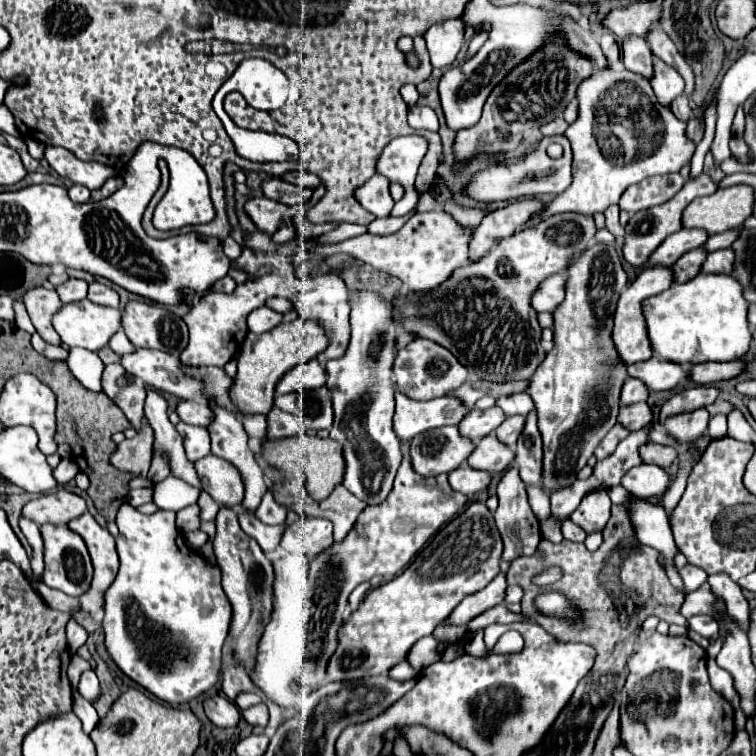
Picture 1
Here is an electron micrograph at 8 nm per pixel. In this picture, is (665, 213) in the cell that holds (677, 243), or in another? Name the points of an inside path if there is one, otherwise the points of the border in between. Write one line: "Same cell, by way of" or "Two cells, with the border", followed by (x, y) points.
Two cells, with the border (643, 267), (650, 254), (668, 236), (671, 236), (674, 232), (679, 232), (683, 227)

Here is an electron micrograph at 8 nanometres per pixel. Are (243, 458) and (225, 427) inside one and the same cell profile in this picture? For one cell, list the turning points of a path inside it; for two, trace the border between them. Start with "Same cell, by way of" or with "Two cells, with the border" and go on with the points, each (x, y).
Same cell, by way of (227, 434)

